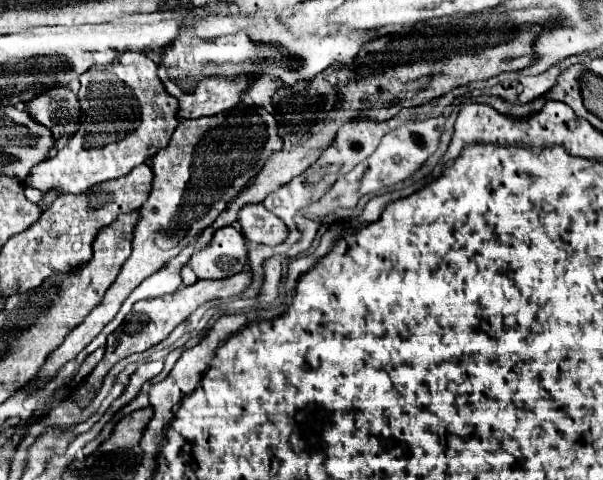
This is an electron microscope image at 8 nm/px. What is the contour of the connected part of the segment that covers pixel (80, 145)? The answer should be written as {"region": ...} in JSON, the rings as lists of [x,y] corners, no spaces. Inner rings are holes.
{"region":[[[138,51],[122,53],[118,65],[110,63],[90,67],[90,71],[80,77],[84,87],[78,93],[82,105],[78,133],[68,139],[56,157],[30,169],[26,179],[28,185],[40,189],[42,193],[50,191],[52,187],[58,187],[60,193],[84,193],[96,183],[130,173],[134,167],[142,165],[146,159],[164,149],[178,127],[178,101],[160,85],[156,71],[156,63]],[[88,83],[106,87],[94,87]]]}

